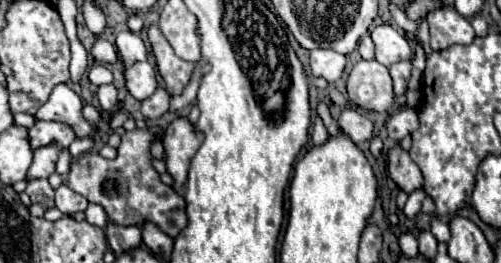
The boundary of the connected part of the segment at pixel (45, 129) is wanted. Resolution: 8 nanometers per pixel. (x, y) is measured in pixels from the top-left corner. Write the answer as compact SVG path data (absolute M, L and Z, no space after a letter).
M37 120L27 130L29 130L29 144L31 144L33 150L49 146L49 144L69 148L69 144L75 140L75 134L71 132L71 128L67 128L67 124L59 124L59 122L41 122L41 120Z

